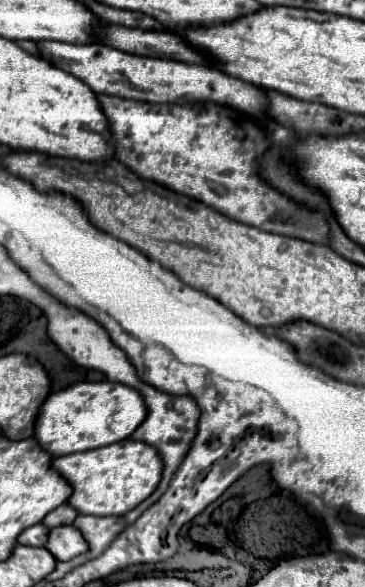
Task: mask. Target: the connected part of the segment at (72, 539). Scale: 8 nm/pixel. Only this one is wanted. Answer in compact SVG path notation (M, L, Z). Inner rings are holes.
M59 526L59 528L49 530L49 540L47 540L45 548L51 550L55 560L65 562L65 560L71 560L71 558L83 554L87 550L87 544L77 528Z

